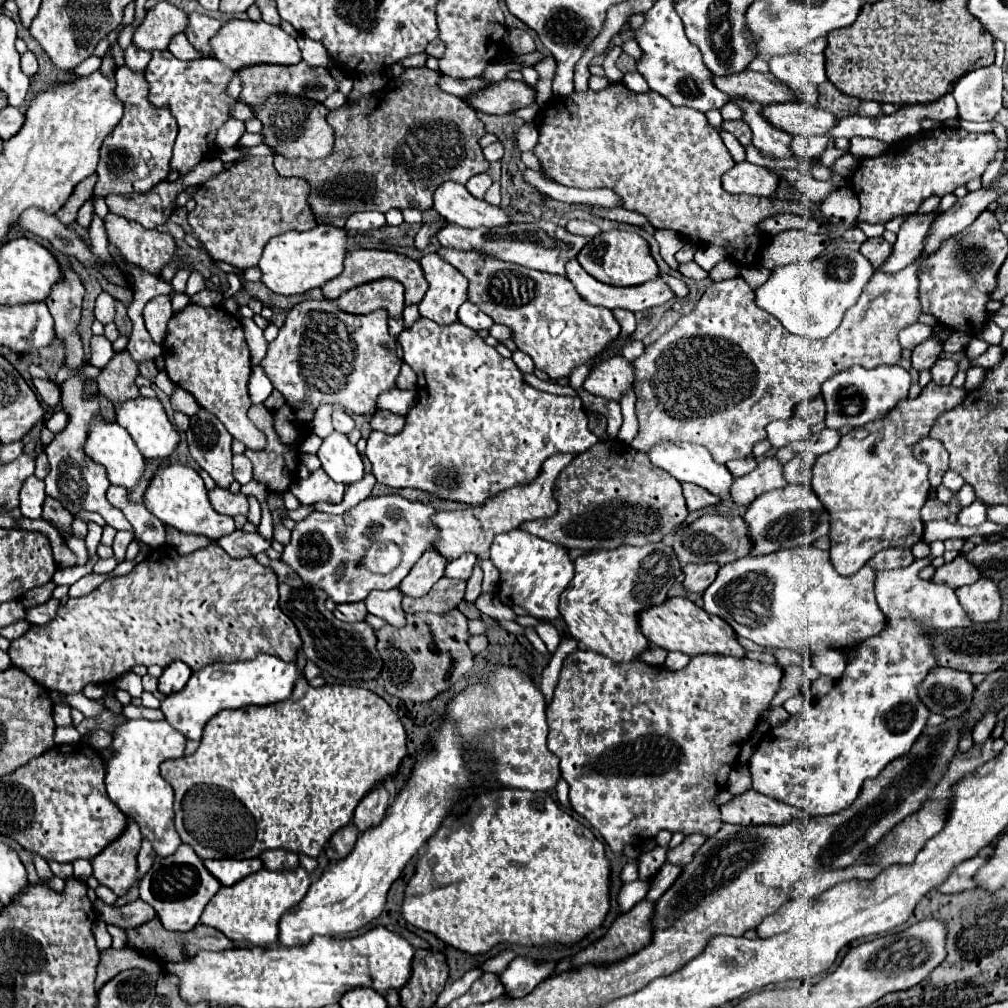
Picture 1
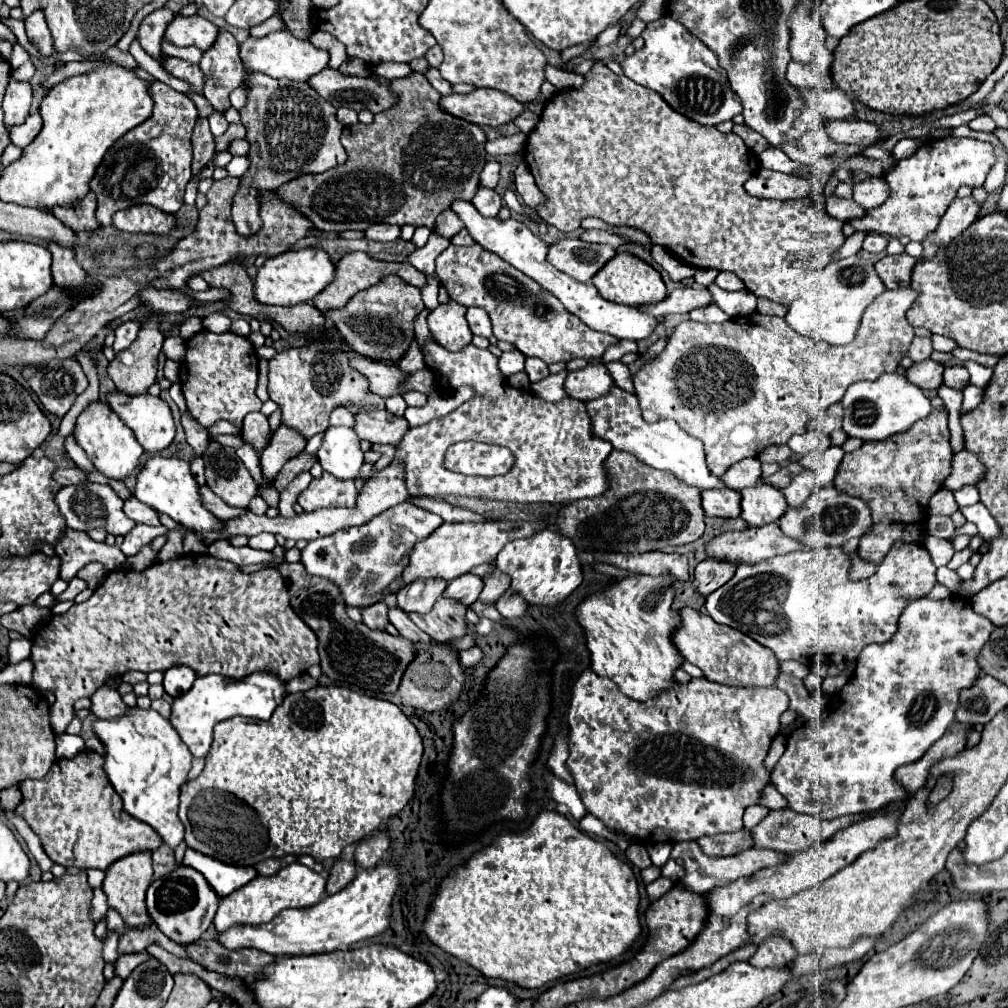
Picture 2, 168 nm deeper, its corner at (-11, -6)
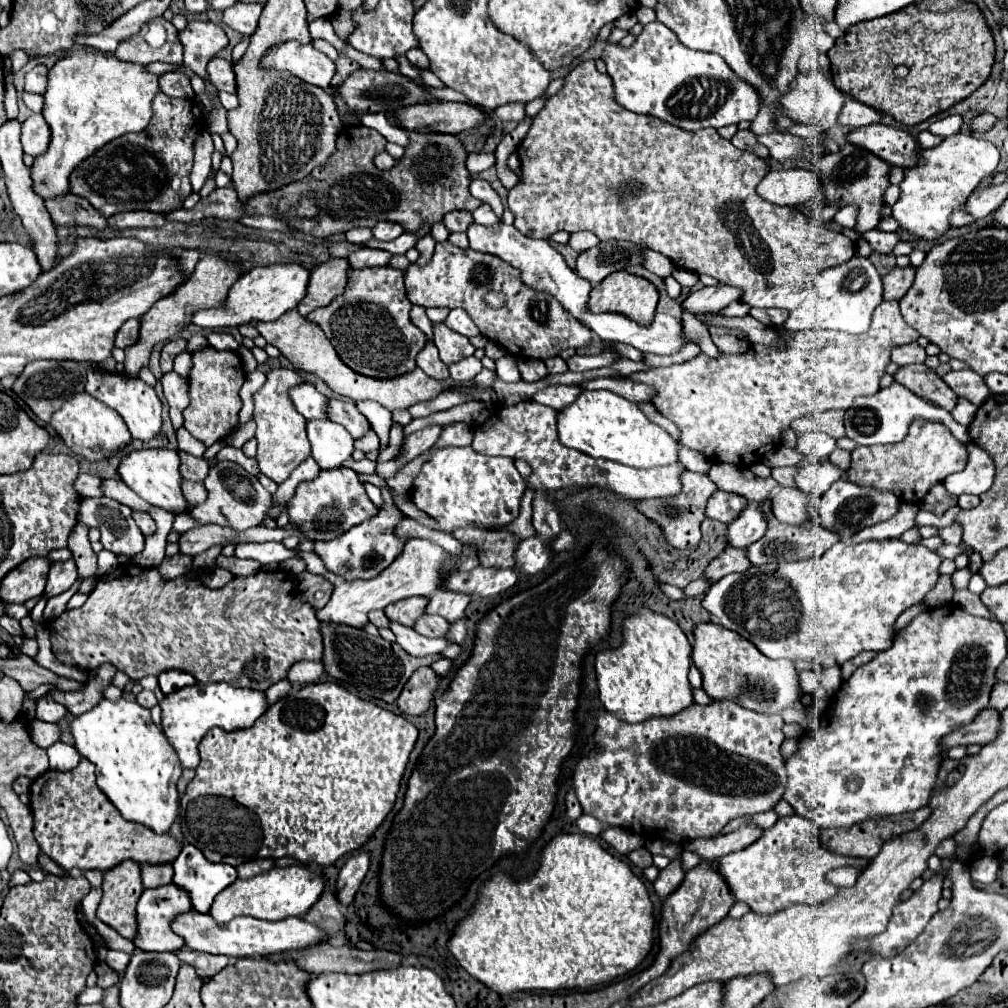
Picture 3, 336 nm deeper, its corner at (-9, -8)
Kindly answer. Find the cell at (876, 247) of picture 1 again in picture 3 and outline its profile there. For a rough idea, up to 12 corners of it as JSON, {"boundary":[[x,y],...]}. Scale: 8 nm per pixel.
{"boundary":[[912,265],[882,277],[884,299],[900,301],[914,283]]}

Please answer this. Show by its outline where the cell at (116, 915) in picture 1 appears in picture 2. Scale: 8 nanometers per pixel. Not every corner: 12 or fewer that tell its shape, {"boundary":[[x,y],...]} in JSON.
{"boundary":[[128,929],[118,941],[118,955],[142,953],[150,943],[158,943],[176,957],[180,947],[156,929]]}

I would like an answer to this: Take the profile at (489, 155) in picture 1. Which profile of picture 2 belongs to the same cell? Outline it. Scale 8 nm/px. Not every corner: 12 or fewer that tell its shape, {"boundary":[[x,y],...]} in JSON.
{"boundary":[[486,163],[480,187],[494,189],[500,179],[500,163]]}

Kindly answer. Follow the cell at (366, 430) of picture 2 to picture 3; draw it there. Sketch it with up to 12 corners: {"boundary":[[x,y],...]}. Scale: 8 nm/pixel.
{"boundary":[[330,399],[330,419],[354,439],[372,431],[354,401]]}

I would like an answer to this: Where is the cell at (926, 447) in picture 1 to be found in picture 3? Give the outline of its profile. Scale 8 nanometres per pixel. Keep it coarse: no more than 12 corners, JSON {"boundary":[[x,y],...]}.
{"boundary":[[968,443],[964,471],[944,479],[952,495],[982,495],[992,487],[994,461]]}

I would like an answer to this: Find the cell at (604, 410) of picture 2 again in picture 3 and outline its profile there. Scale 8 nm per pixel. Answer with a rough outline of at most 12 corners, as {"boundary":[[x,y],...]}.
{"boundary":[[584,391],[558,437],[638,469],[680,461],[680,445],[636,403]]}

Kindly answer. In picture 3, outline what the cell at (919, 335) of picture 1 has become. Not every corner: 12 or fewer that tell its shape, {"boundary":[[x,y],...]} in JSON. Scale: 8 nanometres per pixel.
{"boundary":[[916,341],[896,347],[892,361],[902,365],[924,363],[926,351]]}

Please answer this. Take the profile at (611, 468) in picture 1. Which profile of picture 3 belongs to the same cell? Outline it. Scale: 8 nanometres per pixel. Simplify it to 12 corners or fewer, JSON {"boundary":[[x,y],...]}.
{"boundary":[[682,471],[682,491],[632,505],[668,545],[696,547],[706,501],[718,487]]}

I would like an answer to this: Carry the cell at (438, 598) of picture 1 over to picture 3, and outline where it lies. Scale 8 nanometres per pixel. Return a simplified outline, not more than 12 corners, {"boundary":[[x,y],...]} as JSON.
{"boundary":[[424,613],[414,631],[424,637],[444,637],[450,621]]}

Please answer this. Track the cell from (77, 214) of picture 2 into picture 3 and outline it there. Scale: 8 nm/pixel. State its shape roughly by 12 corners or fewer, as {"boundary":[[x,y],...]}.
{"boundary":[[68,193],[46,201],[58,227],[106,229],[106,219]]}

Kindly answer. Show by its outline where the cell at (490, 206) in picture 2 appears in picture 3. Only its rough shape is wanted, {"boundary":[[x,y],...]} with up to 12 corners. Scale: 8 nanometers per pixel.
{"boundary":[[482,203],[472,215],[480,225],[498,223],[490,205]]}

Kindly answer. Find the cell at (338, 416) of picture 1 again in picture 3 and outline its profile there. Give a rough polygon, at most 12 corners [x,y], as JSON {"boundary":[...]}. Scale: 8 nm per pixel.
{"boundary":[[304,383],[292,389],[296,409],[328,421],[328,397]]}

